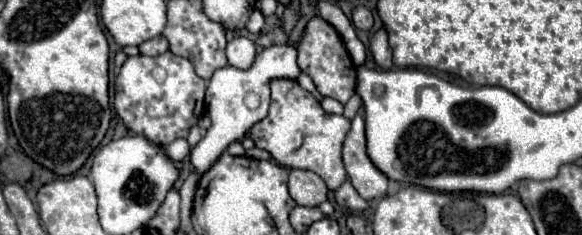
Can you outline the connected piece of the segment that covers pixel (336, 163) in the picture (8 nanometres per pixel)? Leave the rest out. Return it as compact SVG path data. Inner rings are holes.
M272 80L272 102L270 112L264 120L250 128L250 138L258 148L268 150L272 158L286 168L302 168L316 172L330 190L340 188L346 182L348 174L342 164L342 144L346 132L350 130L350 120L344 116L326 114L320 108L320 102L298 86L296 80Z

